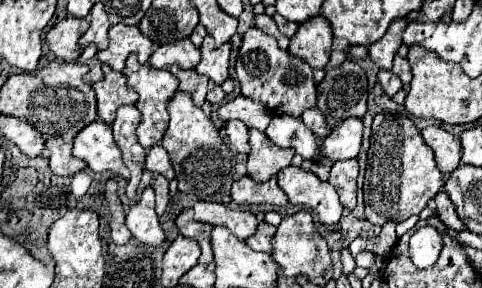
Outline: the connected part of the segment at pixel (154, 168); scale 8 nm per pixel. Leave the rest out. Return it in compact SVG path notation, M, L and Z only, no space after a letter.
M156 145L156 147L150 149L150 153L146 157L146 169L152 171L154 175L164 175L168 181L174 179L174 169L172 169L170 157L162 149L162 145Z

